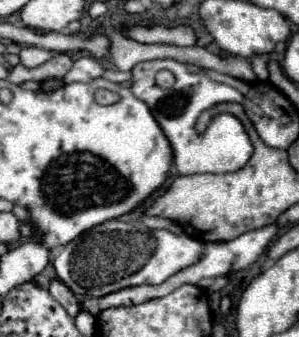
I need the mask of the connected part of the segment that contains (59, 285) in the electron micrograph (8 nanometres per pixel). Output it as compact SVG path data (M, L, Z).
M53 280L51 282L51 288L49 288L49 292L51 292L51 296L67 310L67 314L69 316L77 316L79 314L79 310L81 310L81 304L79 304L79 300L75 298L75 294L63 284L63 282L59 282L59 280Z

